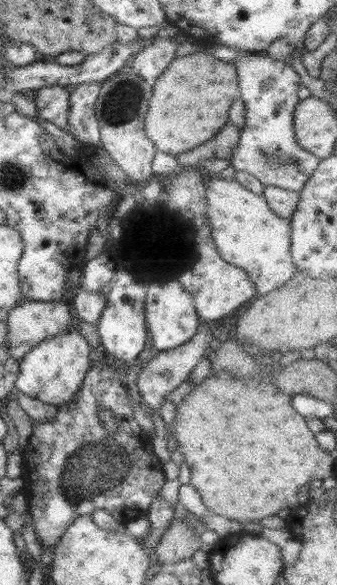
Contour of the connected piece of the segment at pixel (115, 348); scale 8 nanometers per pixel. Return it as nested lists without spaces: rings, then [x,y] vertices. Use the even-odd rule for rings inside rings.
[[[119,271],[112,281],[111,291],[106,296],[105,309],[96,323],[96,336],[99,336],[108,357],[120,364],[133,362],[143,351],[147,341],[148,327],[145,321],[146,286],[129,272]]]

